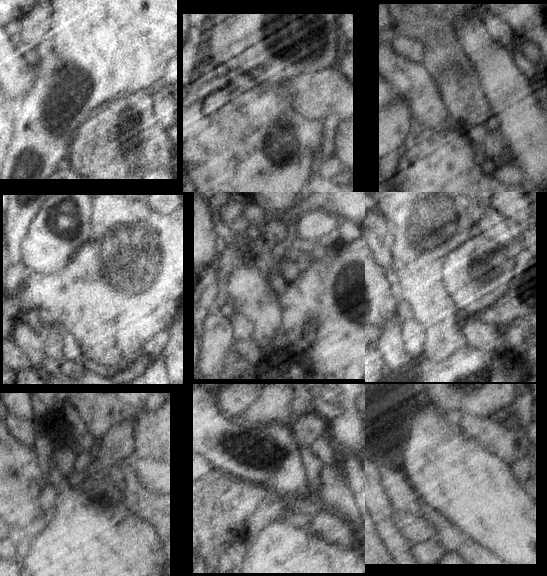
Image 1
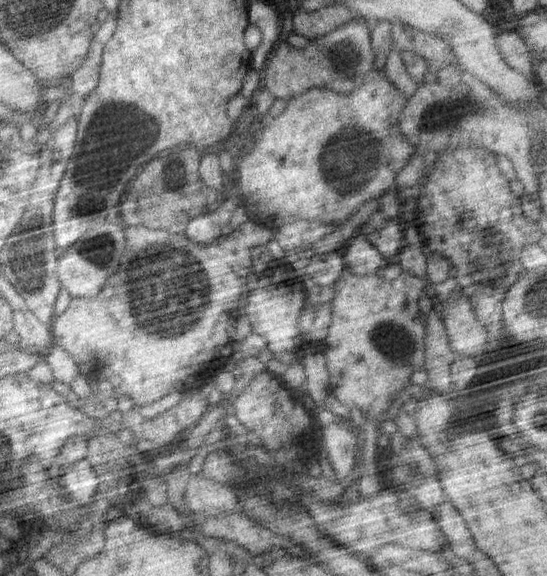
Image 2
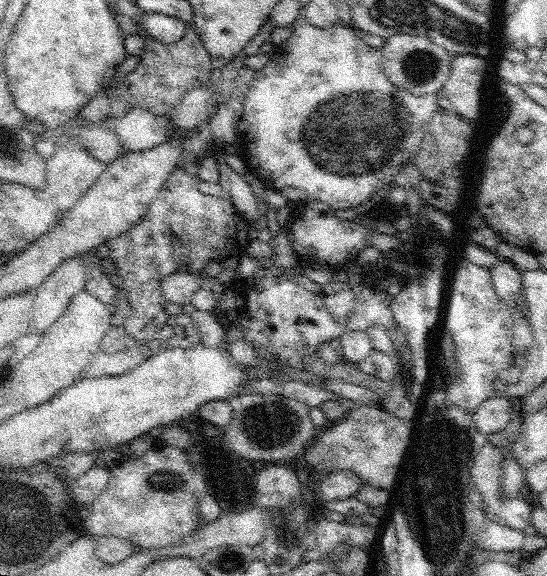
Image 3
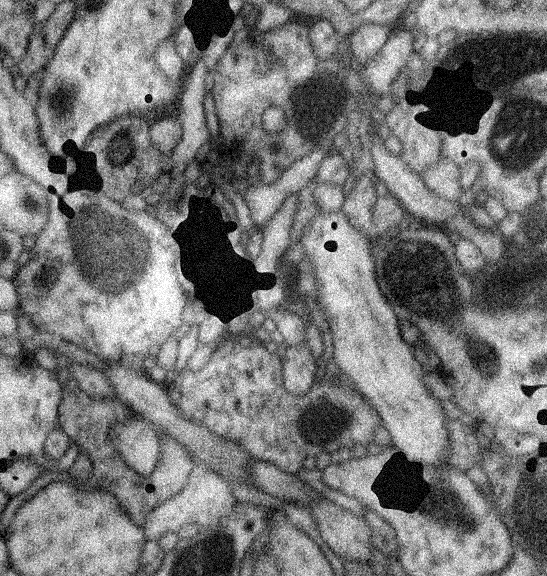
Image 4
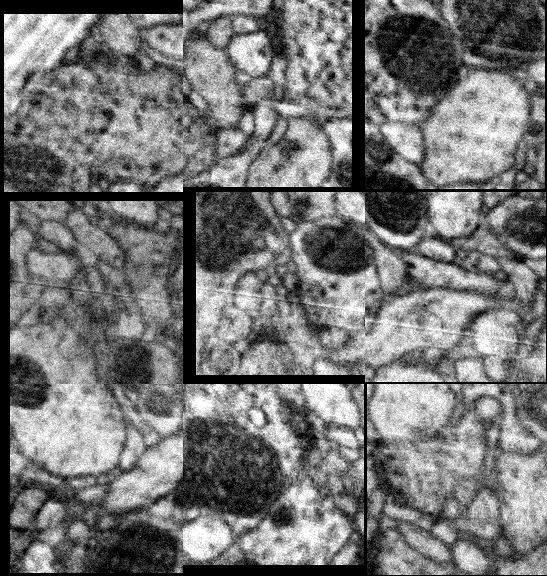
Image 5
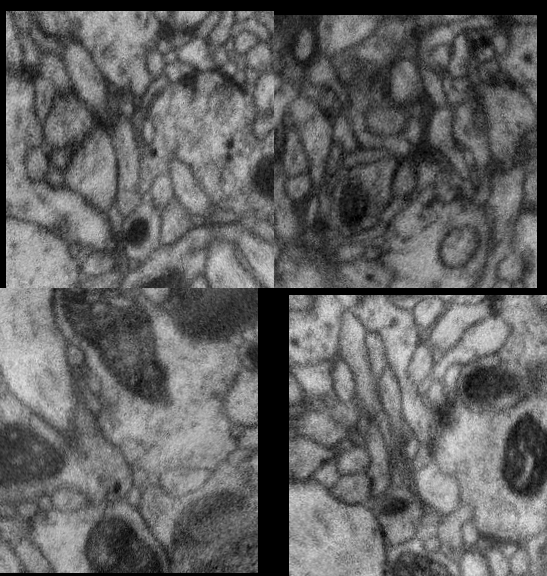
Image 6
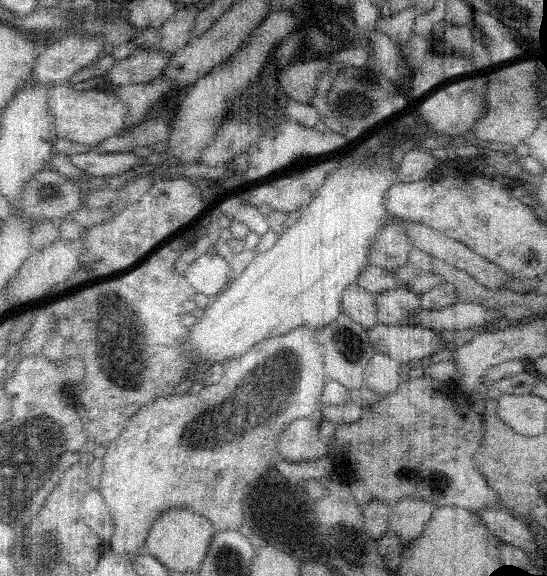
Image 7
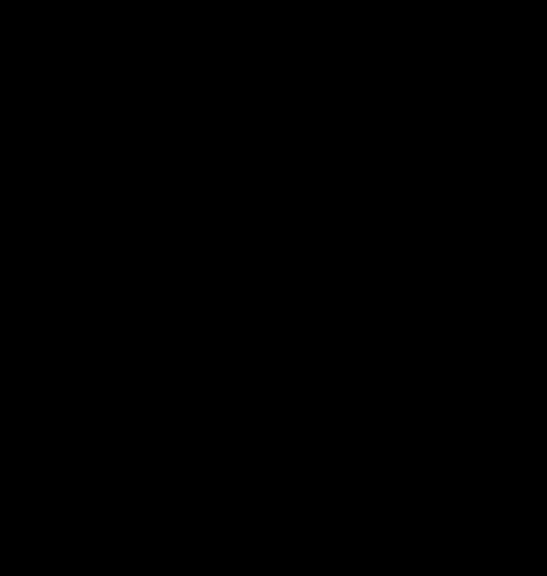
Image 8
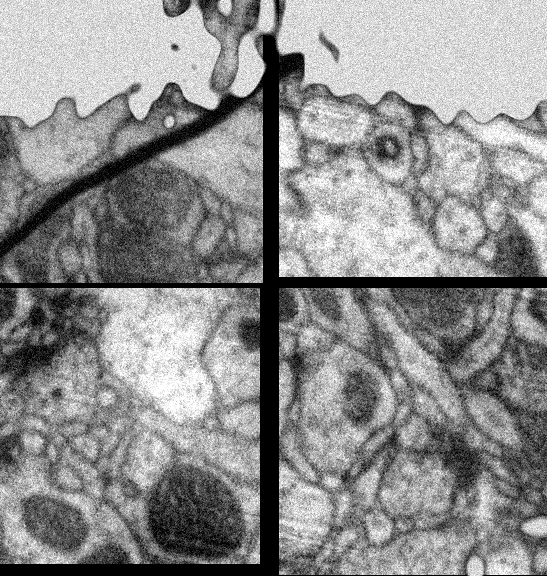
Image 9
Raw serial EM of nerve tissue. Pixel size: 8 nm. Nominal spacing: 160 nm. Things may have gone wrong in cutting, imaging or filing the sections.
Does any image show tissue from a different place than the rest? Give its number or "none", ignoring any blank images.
5

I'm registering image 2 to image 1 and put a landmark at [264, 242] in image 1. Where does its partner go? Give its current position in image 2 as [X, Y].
[296, 287]

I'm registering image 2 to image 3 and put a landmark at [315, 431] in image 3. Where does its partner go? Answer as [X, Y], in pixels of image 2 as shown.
[460, 275]

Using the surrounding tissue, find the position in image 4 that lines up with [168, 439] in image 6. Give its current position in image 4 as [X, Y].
[497, 405]

